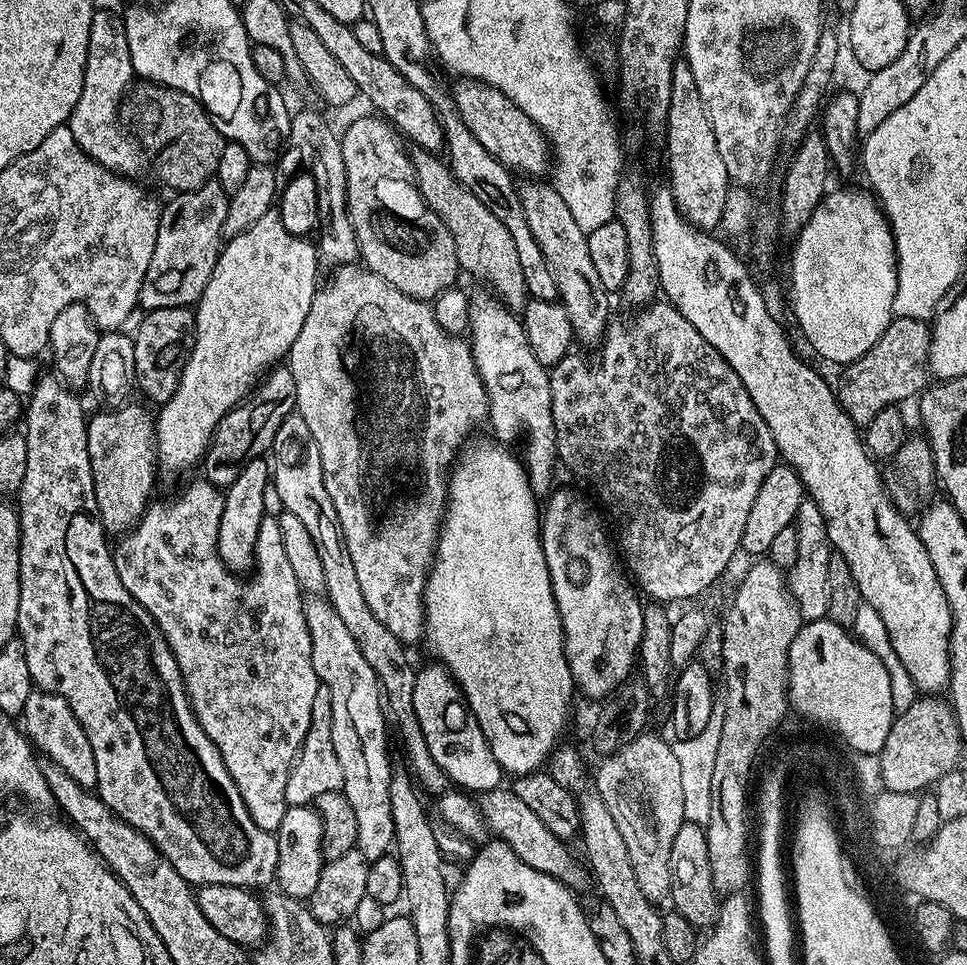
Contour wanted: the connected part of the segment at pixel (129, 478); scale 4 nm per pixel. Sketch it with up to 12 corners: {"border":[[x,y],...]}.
{"border":[[125,402],[88,422],[104,531],[127,534],[156,484],[156,418]]}

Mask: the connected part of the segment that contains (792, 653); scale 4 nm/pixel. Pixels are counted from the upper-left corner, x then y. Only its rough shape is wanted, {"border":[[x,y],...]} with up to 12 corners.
{"border":[[800,625],[793,713],[853,753],[882,750],[890,674],[845,625]]}

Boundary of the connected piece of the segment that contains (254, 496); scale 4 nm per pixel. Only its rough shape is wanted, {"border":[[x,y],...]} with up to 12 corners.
{"border":[[251,460],[224,492],[218,550],[237,574],[256,563],[270,464]]}

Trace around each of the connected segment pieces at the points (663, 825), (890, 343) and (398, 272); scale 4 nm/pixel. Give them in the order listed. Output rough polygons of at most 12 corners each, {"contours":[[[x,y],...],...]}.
{"contours":[[[651,731],[605,755],[594,791],[642,894],[667,901],[686,821],[672,744]],[[896,316],[841,371],[857,426],[929,387],[929,321]],[[379,115],[340,136],[363,267],[419,300],[462,272]]]}

